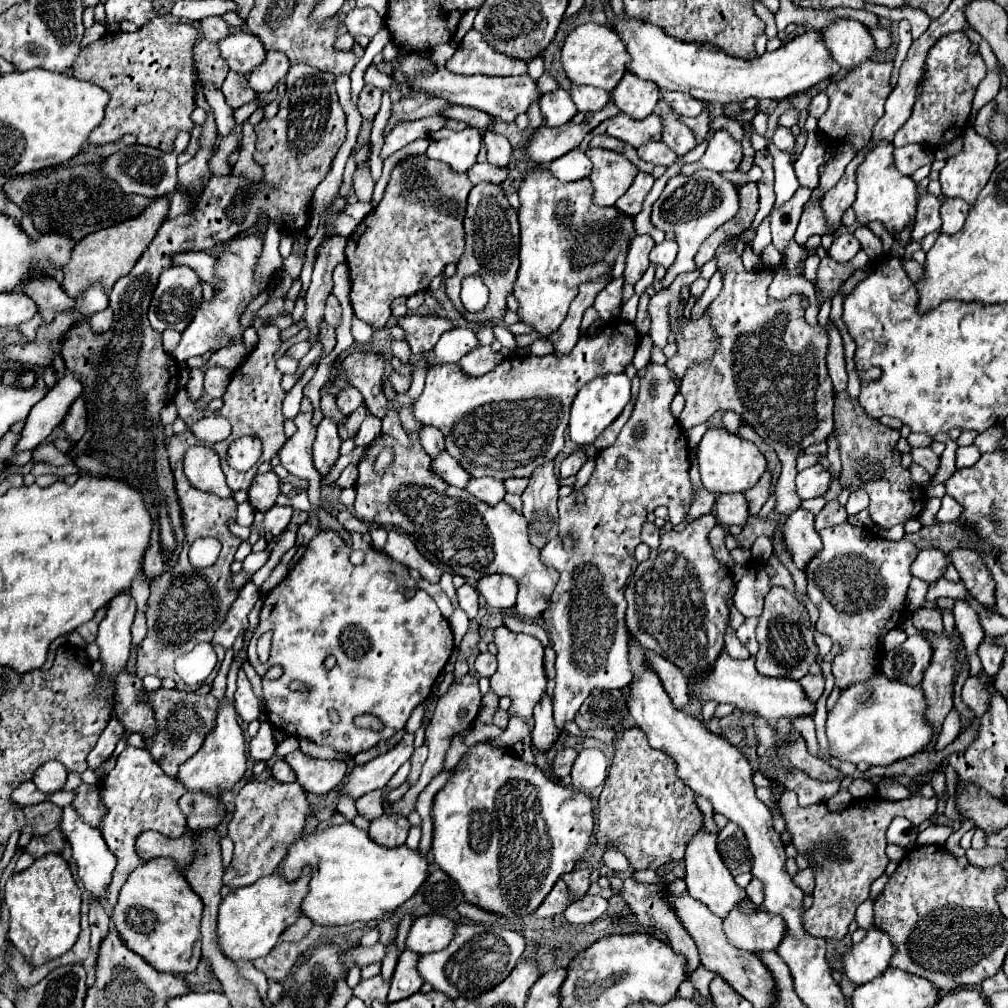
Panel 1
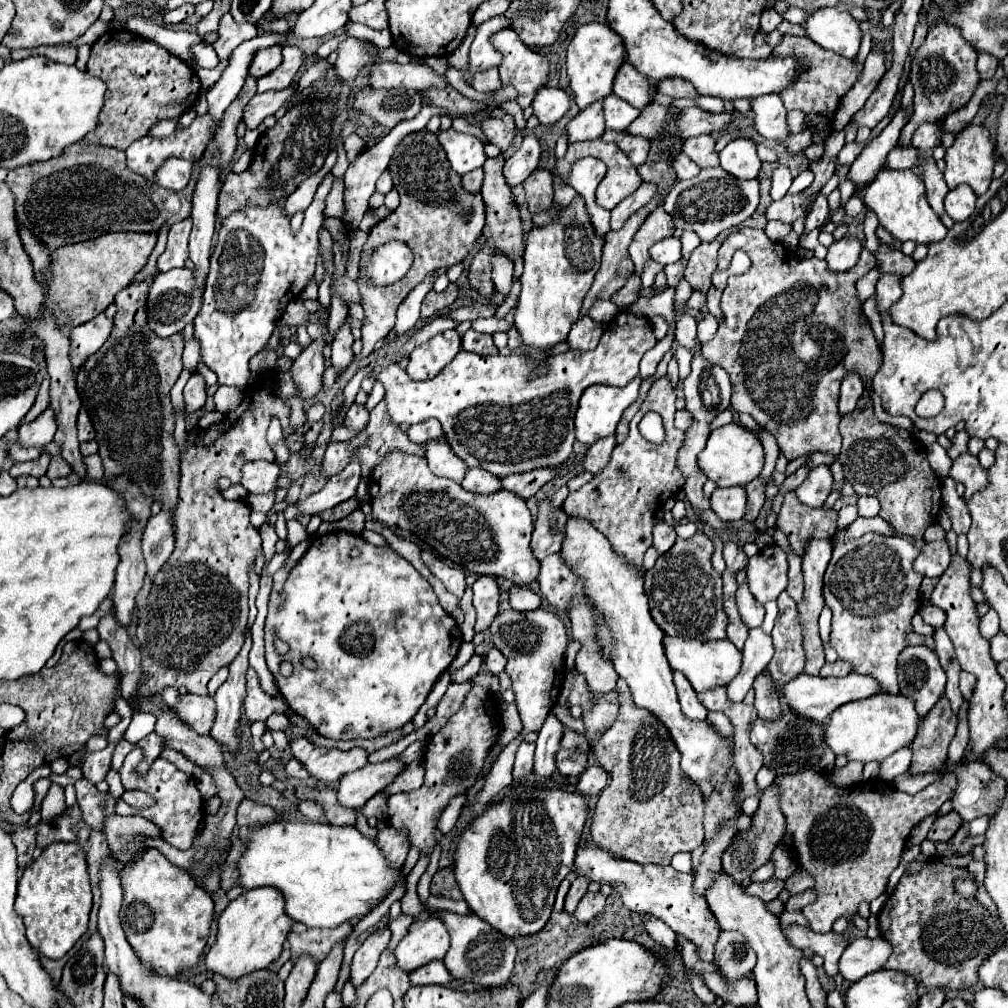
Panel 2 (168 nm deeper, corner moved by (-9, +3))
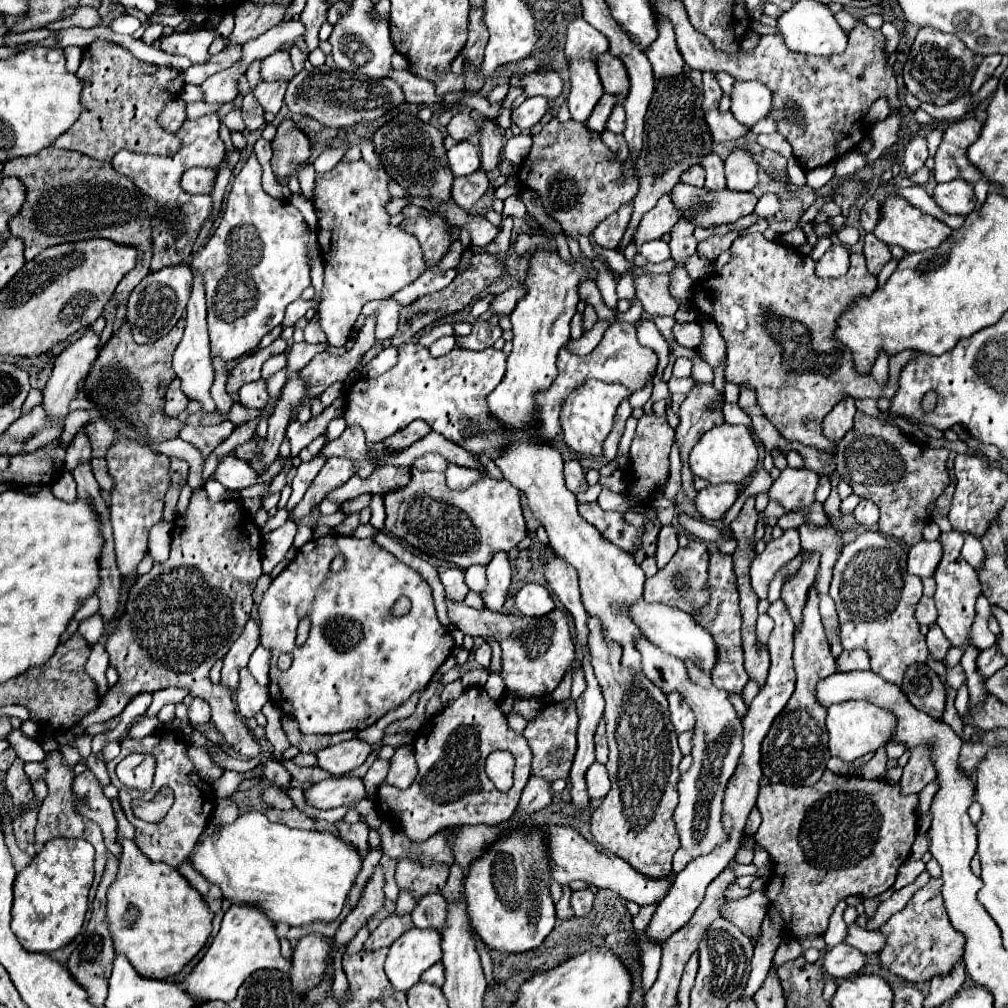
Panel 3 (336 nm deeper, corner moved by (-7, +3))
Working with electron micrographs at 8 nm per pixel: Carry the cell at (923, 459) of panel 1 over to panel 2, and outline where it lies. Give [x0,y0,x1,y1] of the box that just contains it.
[950,453,986,501]

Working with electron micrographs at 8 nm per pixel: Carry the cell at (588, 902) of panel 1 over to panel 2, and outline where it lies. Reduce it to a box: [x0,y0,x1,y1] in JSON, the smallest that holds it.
[574,893,606,923]

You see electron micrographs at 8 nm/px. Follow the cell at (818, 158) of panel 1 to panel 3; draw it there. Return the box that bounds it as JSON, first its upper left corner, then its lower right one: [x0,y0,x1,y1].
[754,193,781,218]

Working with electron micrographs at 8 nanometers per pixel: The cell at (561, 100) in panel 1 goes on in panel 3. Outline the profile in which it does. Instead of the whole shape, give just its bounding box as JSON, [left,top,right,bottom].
[512,97,550,131]

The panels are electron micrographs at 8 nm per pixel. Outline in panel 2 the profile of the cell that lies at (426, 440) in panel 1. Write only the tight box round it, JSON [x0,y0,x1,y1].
[406,419,444,443]

